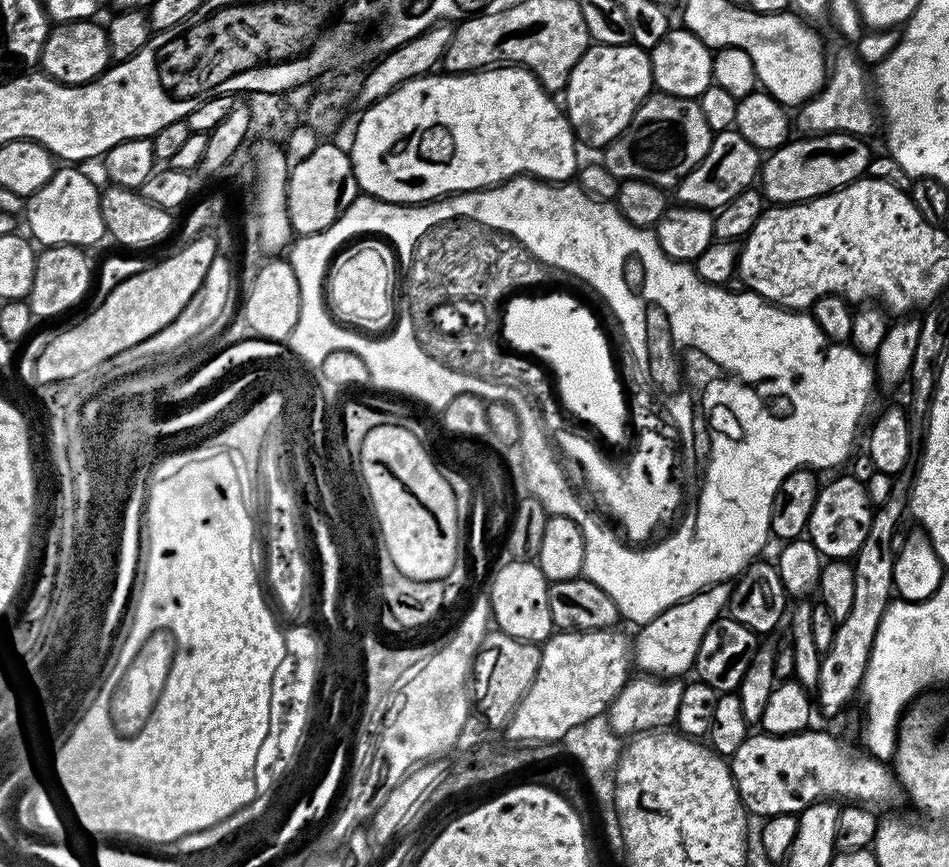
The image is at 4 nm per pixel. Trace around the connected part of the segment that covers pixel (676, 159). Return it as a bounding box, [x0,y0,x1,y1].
[602,94,713,190]

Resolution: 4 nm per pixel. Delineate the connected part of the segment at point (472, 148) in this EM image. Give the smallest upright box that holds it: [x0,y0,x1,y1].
[358,66,578,206]

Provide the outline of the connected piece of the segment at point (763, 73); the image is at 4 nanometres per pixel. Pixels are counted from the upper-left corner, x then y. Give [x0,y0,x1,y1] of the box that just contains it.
[746,11,830,106]

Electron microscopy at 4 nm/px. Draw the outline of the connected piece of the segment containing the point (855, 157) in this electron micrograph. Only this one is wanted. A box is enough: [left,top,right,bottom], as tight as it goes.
[758,134,872,206]

